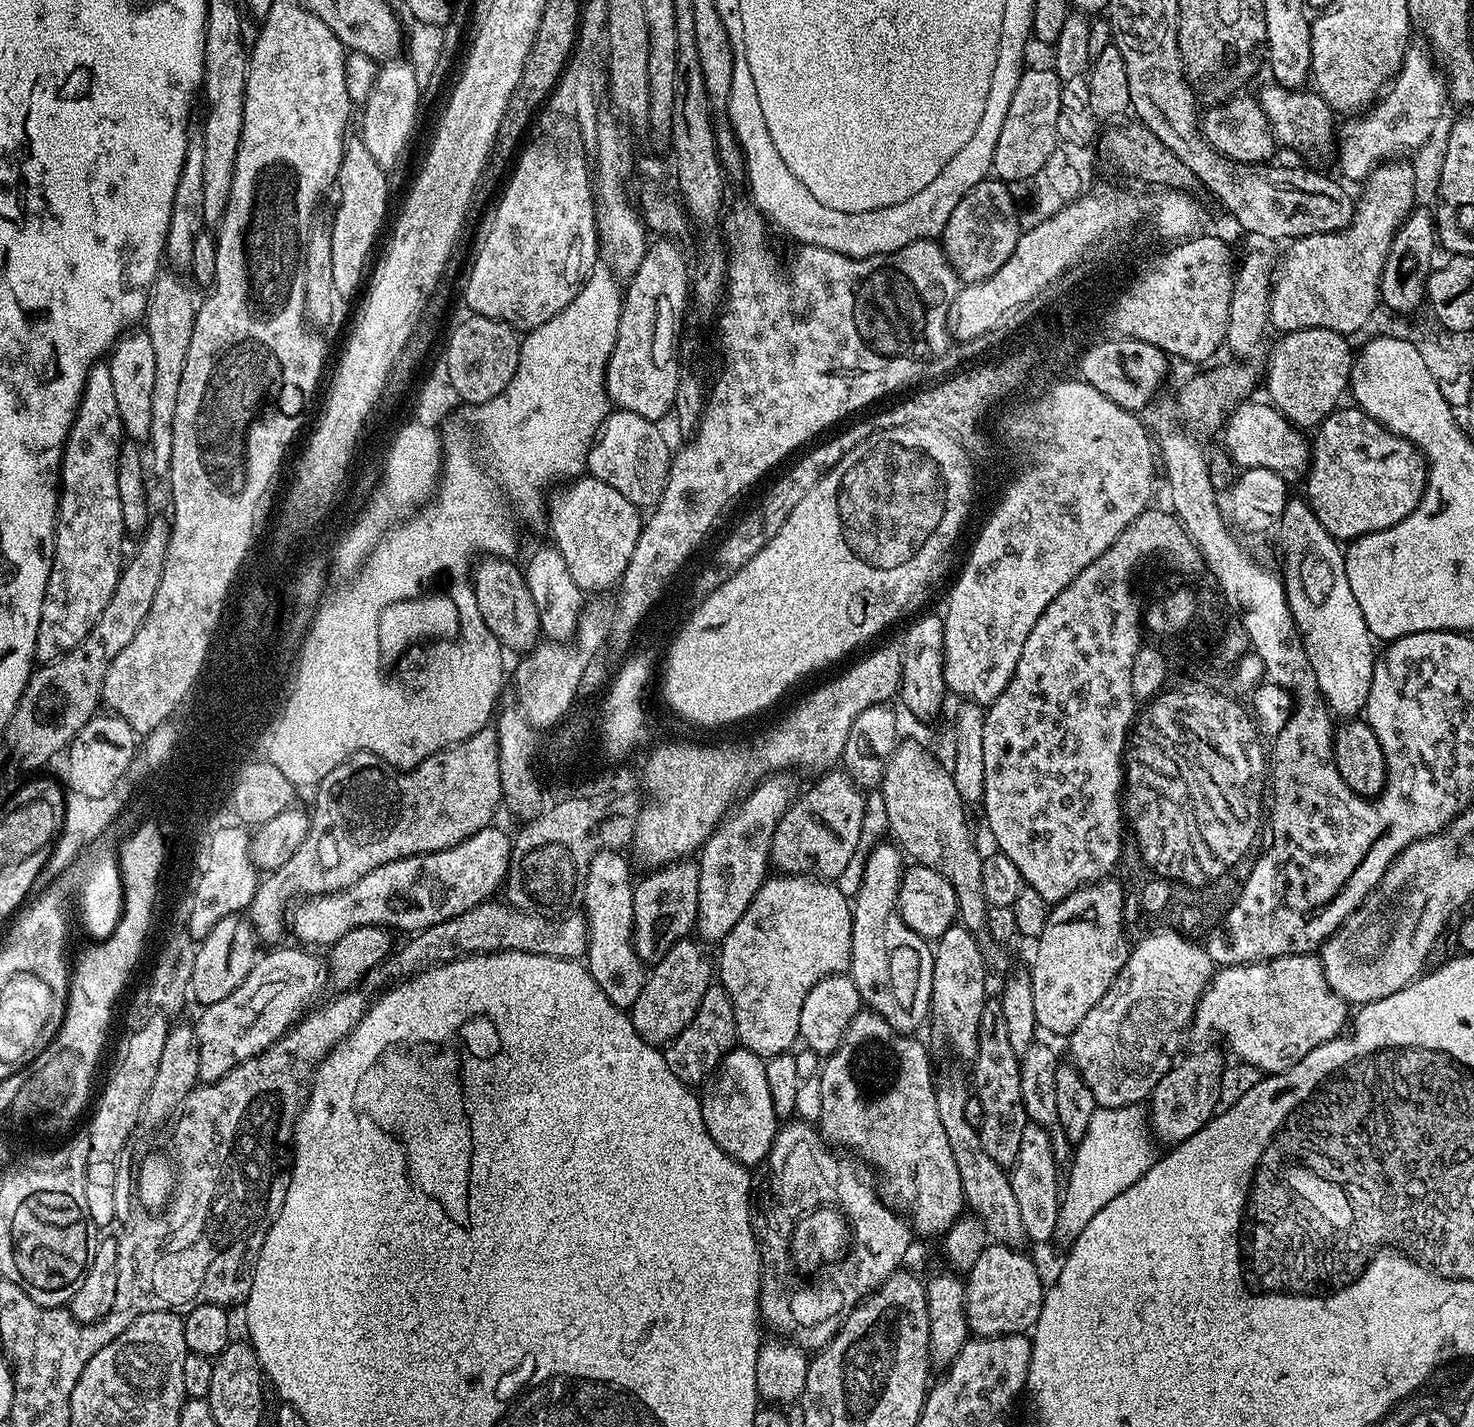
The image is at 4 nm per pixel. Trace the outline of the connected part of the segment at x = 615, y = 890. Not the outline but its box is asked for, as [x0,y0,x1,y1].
[583,850,646,1009]

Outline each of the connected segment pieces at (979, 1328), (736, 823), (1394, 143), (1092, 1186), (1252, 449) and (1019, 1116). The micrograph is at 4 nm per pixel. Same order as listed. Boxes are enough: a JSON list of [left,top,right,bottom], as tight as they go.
[[964,1243,1046,1337],[696,774,798,941],[1339,46,1446,182],[1053,1104,1158,1248],[1222,398,1310,482],[971,998,1029,1169]]

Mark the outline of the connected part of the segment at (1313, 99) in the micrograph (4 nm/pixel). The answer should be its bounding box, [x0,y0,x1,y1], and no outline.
[1258,82,1334,156]

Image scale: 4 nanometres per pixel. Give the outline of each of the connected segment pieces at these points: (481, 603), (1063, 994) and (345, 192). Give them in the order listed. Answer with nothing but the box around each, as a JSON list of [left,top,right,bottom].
[[470,555,542,654],[1030,878,1130,1038],[331,138,389,297]]

